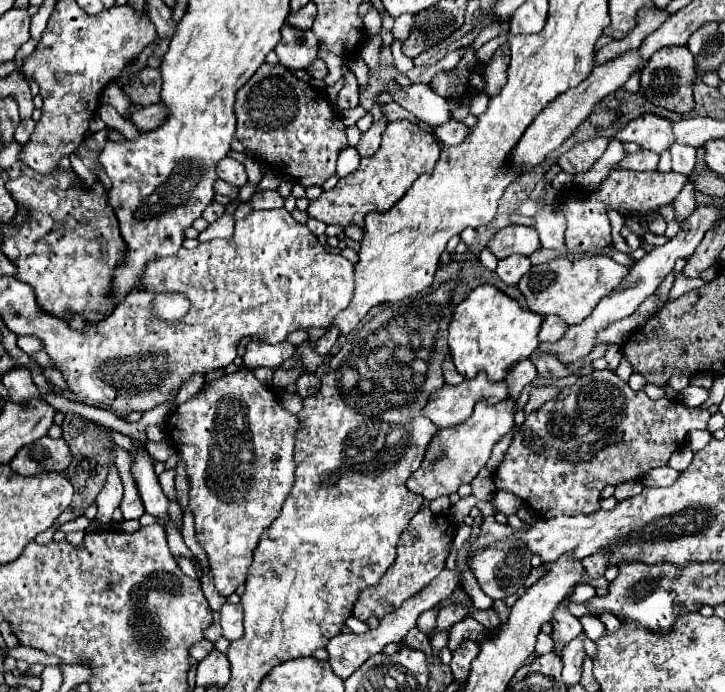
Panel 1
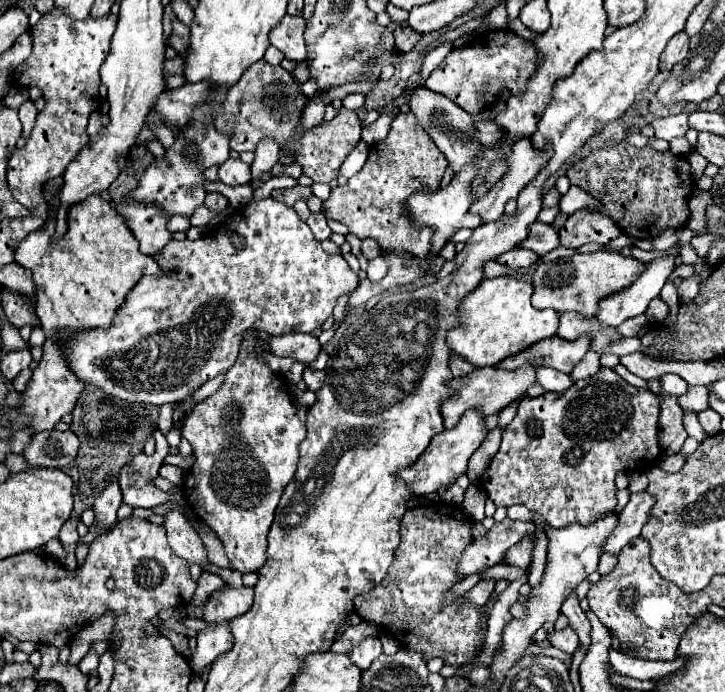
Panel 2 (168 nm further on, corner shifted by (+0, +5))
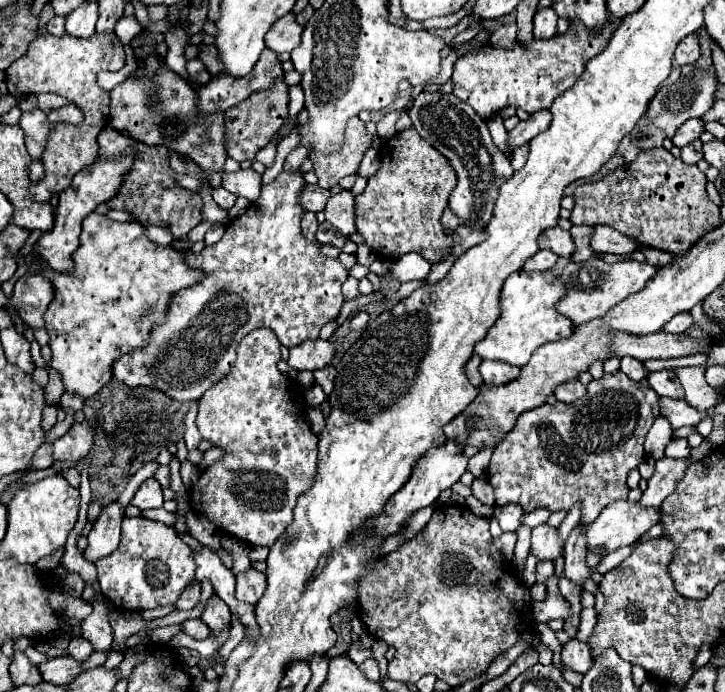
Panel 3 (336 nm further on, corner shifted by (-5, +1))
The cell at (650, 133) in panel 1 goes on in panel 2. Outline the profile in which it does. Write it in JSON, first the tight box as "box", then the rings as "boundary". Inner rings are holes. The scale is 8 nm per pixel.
{"box":[651,113,689,141],"boundary":[[[685,113],[671,115],[671,117],[665,117],[665,119],[655,119],[651,125],[655,129],[655,137],[657,139],[667,139],[667,141],[671,141],[675,137],[683,137],[689,129]]]}

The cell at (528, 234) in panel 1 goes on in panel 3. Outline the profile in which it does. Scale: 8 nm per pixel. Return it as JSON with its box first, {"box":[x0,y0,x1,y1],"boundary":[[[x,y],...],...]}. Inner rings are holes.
{"box":[538,227,574,257],"boundary":[[[550,227],[538,237],[538,247],[550,249],[552,253],[562,257],[570,257],[574,251],[574,241],[568,231],[562,231],[560,227]]]}

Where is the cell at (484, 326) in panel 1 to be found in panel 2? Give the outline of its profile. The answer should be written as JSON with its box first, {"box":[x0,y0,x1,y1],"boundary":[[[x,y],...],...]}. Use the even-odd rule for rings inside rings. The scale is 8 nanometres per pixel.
{"box":[447,275,559,367],"boundary":[[[505,275],[485,279],[471,295],[467,295],[459,307],[461,325],[447,333],[449,347],[471,361],[471,365],[485,367],[497,365],[505,357],[517,355],[541,339],[555,337],[559,327],[559,313],[553,309],[535,309],[531,305],[531,295],[533,285],[521,277]]]}

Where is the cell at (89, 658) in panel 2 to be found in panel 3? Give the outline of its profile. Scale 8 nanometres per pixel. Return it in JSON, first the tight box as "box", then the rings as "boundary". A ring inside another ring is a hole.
{"box":[82,603,112,651],"boundary":[[[102,603],[92,605],[94,611],[82,621],[82,637],[92,643],[94,651],[108,651],[112,643],[112,627],[108,623],[108,609]]]}

